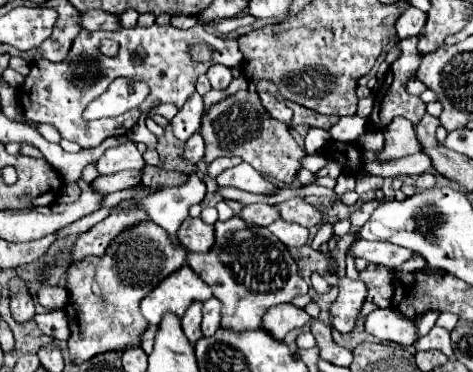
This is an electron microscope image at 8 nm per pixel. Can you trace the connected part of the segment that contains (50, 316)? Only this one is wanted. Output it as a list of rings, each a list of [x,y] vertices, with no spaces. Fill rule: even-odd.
[[[52,310],[48,314],[36,314],[34,320],[38,322],[40,330],[56,340],[66,340],[70,330],[68,330],[68,320],[64,310]]]

